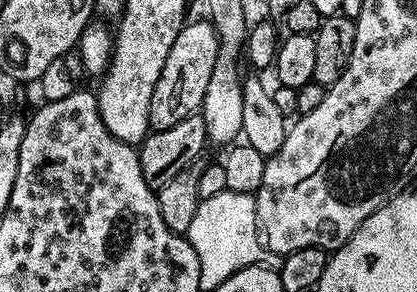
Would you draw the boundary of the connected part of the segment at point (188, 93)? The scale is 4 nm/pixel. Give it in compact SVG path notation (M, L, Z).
M211 21L203 22L185 22L178 37L174 37L174 45L170 45L170 53L166 53L162 77L158 77L158 85L154 85L154 97L150 97L148 125L152 131L170 129L170 125L186 121L186 117L197 114L203 108L206 85L210 85L210 77L214 73L214 63L218 61L220 48L220 38L214 25Z

